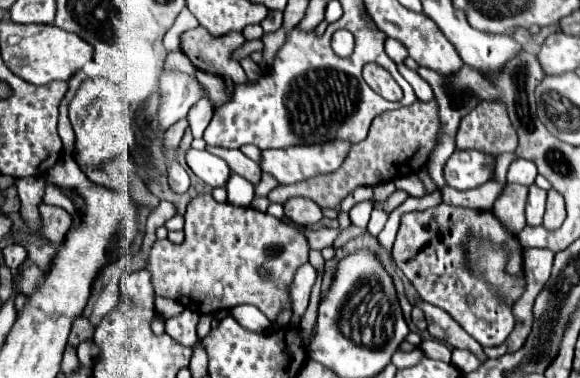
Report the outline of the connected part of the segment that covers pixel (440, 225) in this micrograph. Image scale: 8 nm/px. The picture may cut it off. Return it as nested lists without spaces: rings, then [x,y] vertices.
[[[441,202],[439,206],[407,212],[401,216],[401,226],[393,246],[393,260],[397,268],[409,278],[419,296],[453,316],[453,320],[465,328],[479,344],[499,346],[511,334],[515,326],[513,308],[505,302],[501,292],[495,292],[485,280],[477,278],[467,262],[467,248],[471,238],[481,238],[483,242],[503,246],[507,252],[505,272],[519,276],[523,270],[523,248],[517,236],[499,222],[491,210],[473,210]]]

